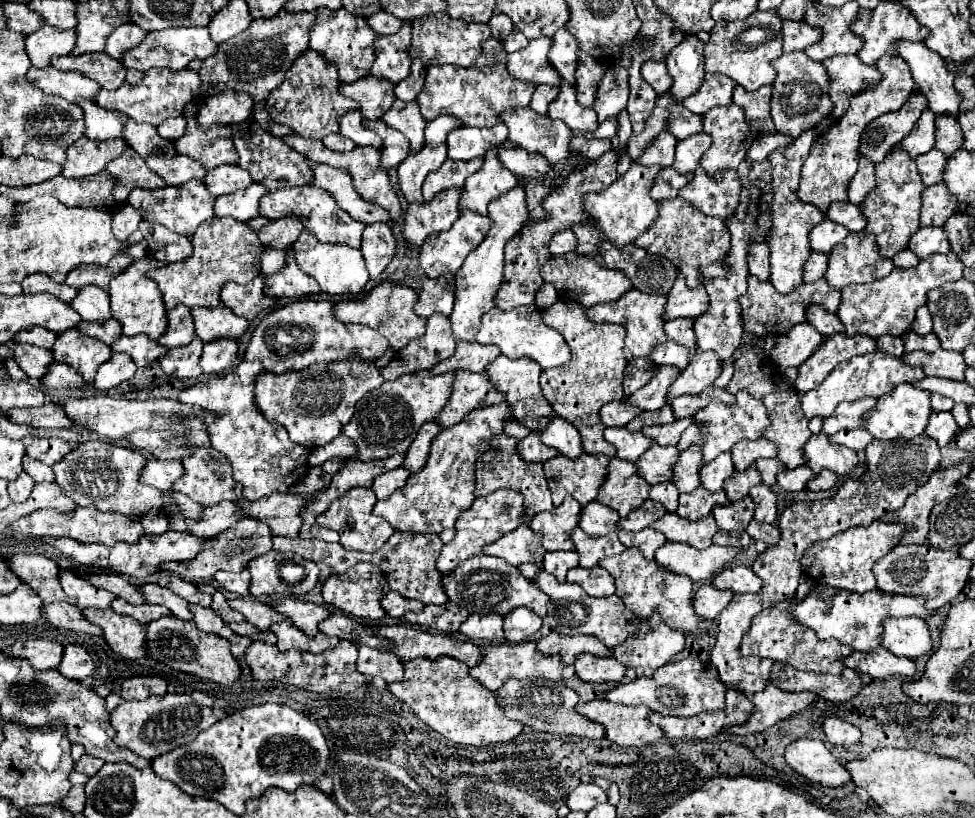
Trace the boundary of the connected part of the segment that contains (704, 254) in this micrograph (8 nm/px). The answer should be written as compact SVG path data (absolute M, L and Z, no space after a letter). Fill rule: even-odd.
M673 198L673 200L659 202L659 218L633 244L647 250L649 254L663 254L685 276L687 286L693 288L699 286L699 282L705 284L711 278L727 276L727 264L723 262L727 260L727 252L731 248L729 242L731 242L731 234L727 232L723 220L705 216L699 210L693 210L689 202L681 198ZM699 274L703 276L699 278Z

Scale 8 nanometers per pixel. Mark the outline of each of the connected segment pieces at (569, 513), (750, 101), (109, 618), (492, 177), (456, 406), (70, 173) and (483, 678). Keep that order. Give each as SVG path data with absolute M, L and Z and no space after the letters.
M567 496L559 506L555 506L549 512L537 514L529 528L543 534L543 546L545 550L573 550L571 542L571 530L577 528L581 514L579 502L575 498Z
M735 86L735 90L733 90L733 102L743 108L749 130L755 136L775 134L777 132L775 124L771 122L769 100L771 100L771 86L763 86L755 92L745 90L743 86Z
M83 610L83 616L93 624L101 626L105 632L105 640L111 650L123 658L143 658L149 654L147 650L147 628L133 618L119 616L115 610Z
M487 150L483 168L477 174L471 174L471 178L467 178L463 186L459 210L475 210L477 214L487 216L487 206L495 198L499 198L499 194L505 194L515 186L517 176L511 174L511 170L503 168L503 164L497 158L497 150Z
M457 370L455 382L451 388L451 398L447 406L441 410L437 422L439 426L453 426L457 424L469 410L483 408L489 404L503 402L503 394L499 394L493 384L487 380L487 376L481 372L469 372L469 370Z
M79 138L79 142L73 142L67 146L67 158L63 164L63 176L65 178L83 178L97 174L105 168L107 162L113 158L119 158L123 150L127 148L127 142L123 138L113 138L107 142L91 142L89 138Z
M521 642L521 644L491 644L491 646L481 646L483 652L483 662L471 668L471 676L479 680L485 688L499 690L509 678L515 680L533 680L533 678L543 678L551 682L565 682L565 666L559 654L547 656L539 654L535 650L535 642Z

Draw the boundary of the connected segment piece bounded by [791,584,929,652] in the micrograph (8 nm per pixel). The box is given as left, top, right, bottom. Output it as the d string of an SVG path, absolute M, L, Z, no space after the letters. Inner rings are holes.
M815 584L809 592L809 596L801 604L791 606L791 616L815 630L815 634L821 640L835 638L841 644L851 646L853 650L859 652L871 652L881 646L881 630L883 630L883 620L887 618L903 618L903 616L917 616L917 618L927 618L929 610L925 608L925 598L915 598L915 596L899 596L899 594L883 594L883 590L871 590L865 594L857 592L847 592L823 584Z

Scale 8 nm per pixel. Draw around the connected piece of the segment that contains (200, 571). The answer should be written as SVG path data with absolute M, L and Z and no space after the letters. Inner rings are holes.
M243 518L239 522L235 522L235 526L231 526L231 530L225 530L223 534L217 534L215 538L211 538L211 546L207 546L207 550L203 550L203 554L199 554L199 558L193 558L191 562L169 562L163 564L163 570L179 570L183 578L187 580L203 580L203 578L211 578L217 570L227 570L227 572L241 572L245 570L245 566L253 560L259 558L263 554L267 554L271 550L271 530L269 526L265 526L263 522L257 522L253 518Z

